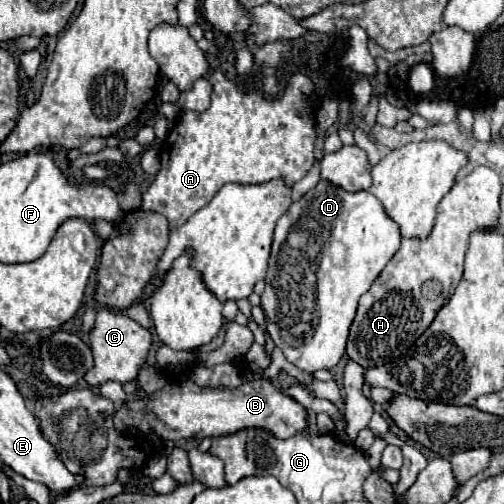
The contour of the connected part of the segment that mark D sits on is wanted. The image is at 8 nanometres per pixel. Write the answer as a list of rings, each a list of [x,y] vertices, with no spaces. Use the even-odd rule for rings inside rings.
[[[321,179],[299,201],[293,201],[293,205],[277,221],[265,291],[261,295],[261,309],[267,319],[269,335],[289,363],[307,373],[331,369],[339,363],[345,355],[345,343],[359,297],[371,287],[389,259],[397,253],[399,243],[399,225],[385,213],[381,201],[377,201],[377,197],[369,191],[349,193]]]

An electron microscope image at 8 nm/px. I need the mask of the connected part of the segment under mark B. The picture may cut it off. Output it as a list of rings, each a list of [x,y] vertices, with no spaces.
[[[191,379],[181,383],[167,383],[161,391],[147,395],[145,399],[127,401],[115,411],[115,427],[119,431],[155,431],[161,439],[205,439],[231,435],[241,429],[265,429],[277,439],[289,439],[309,429],[307,409],[293,397],[281,391],[279,385],[269,379],[245,381],[235,389],[227,387],[199,387]]]

